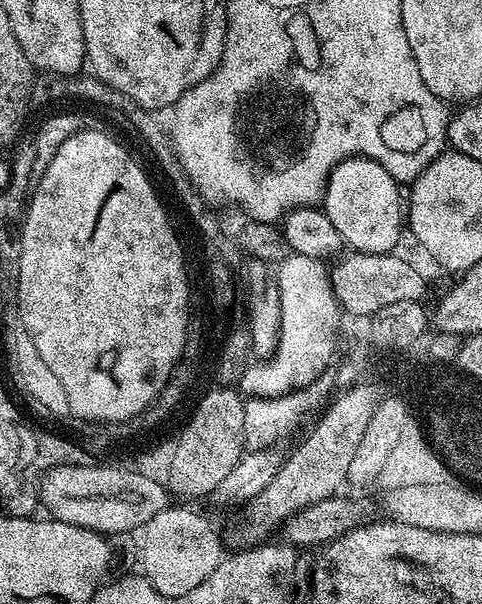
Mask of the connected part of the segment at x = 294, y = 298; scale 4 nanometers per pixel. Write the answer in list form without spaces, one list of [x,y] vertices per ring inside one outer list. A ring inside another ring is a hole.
[[[292,252],[279,263],[276,272],[275,283],[280,293],[280,326],[286,326],[286,316],[292,316],[292,330],[302,330],[302,334],[286,334],[286,350],[282,350],[282,344],[277,344],[278,356],[270,357],[280,360],[280,366],[286,360],[296,362],[294,378],[297,388],[317,381],[321,377],[319,374],[331,364],[332,353],[336,350],[338,326],[326,328],[322,324],[322,314],[330,313],[329,307],[323,302],[328,294],[328,276],[325,271],[322,272],[322,266],[321,259]]]

